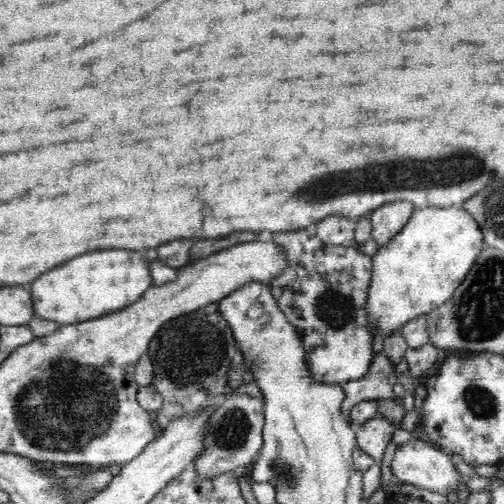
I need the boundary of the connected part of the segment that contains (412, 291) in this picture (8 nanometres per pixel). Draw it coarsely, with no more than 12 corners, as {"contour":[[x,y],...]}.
{"contour":[[418,206],[372,258],[370,336],[452,300],[484,250],[462,206]]}

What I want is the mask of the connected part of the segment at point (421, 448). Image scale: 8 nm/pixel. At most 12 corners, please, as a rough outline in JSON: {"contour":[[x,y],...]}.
{"contour":[[424,440],[398,446],[400,484],[456,498],[466,478],[452,456]]}

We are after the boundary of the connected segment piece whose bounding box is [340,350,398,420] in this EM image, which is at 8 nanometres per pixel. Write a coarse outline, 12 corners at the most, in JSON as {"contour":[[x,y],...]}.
{"contour":[[382,350],[364,378],[348,382],[340,414],[368,400],[394,400],[396,366]]}

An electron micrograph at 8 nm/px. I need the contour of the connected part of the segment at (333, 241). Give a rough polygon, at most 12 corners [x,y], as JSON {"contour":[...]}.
{"contour":[[328,216],[314,226],[330,246],[356,242],[356,218]]}

